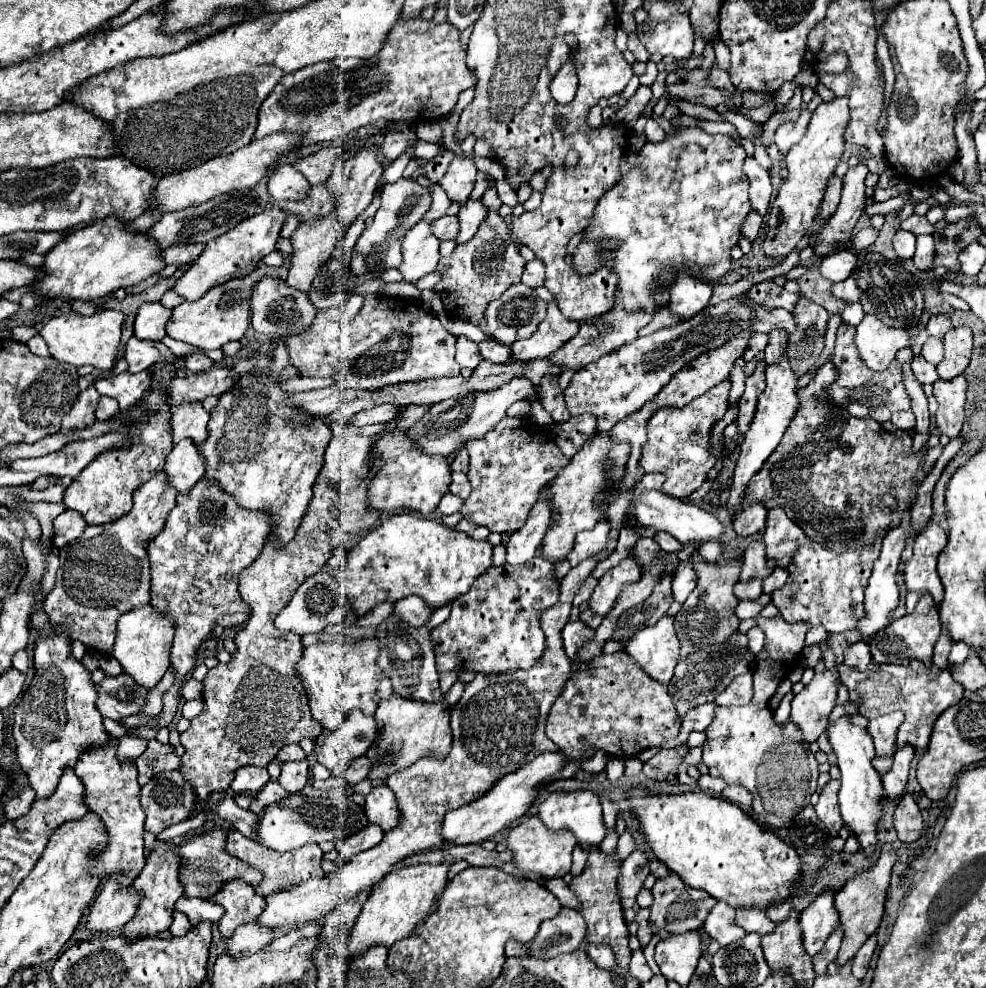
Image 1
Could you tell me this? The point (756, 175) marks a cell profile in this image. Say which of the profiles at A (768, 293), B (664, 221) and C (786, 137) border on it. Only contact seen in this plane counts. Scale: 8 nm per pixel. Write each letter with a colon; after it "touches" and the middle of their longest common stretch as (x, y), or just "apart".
A: apart
B: touches (749, 183)
C: apart

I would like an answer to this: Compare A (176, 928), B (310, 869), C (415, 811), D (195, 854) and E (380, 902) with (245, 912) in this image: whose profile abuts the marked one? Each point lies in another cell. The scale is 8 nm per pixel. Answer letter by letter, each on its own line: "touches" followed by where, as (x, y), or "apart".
A: apart
B: touches (258, 894)
C: touches (262, 910)
D: touches (230, 881)
E: apart

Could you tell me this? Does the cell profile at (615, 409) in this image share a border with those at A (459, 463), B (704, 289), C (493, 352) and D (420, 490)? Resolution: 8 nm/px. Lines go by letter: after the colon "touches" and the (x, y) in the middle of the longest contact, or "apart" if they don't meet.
A: apart
B: touches (695, 315)
C: apart
D: apart

